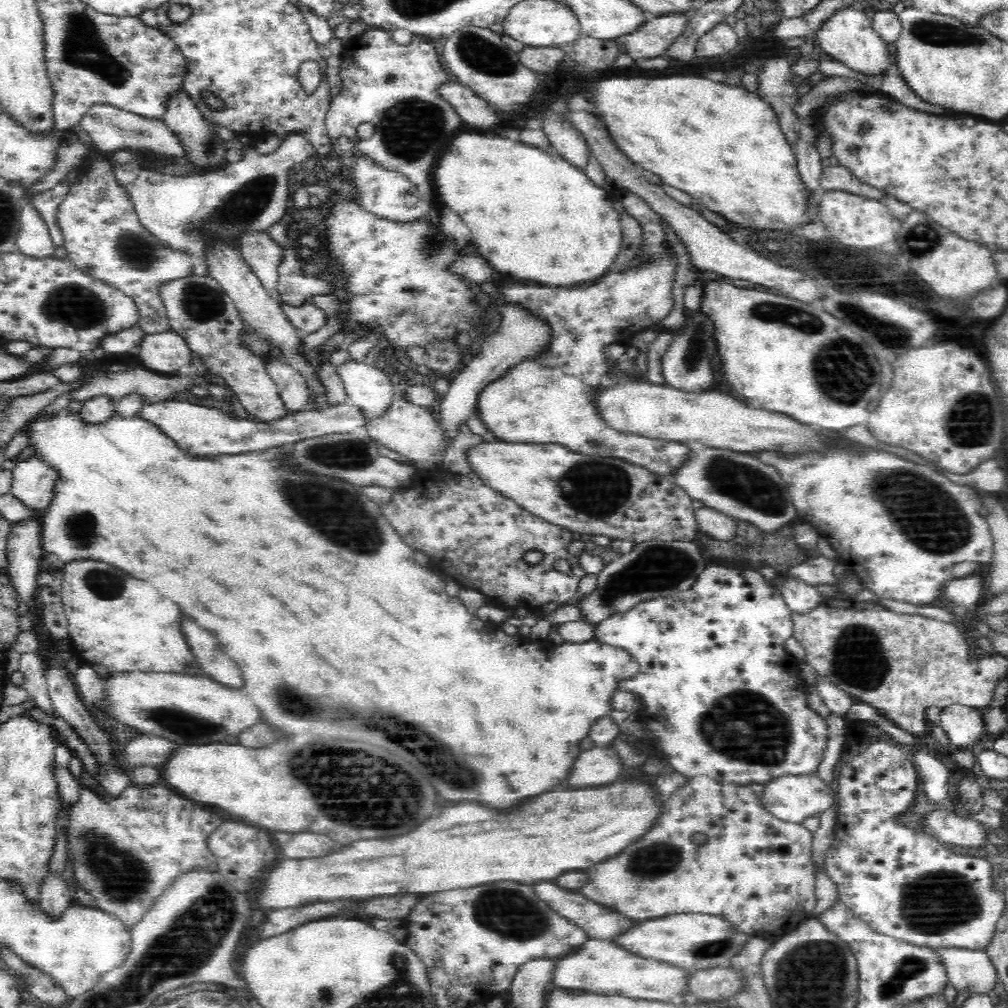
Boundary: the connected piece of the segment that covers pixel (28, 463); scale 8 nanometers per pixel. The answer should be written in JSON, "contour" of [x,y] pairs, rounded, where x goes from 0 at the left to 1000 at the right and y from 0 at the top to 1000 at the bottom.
{"contour":[[[34,450],[16,459],[12,471],[11,489],[41,514],[56,490],[58,469]]]}

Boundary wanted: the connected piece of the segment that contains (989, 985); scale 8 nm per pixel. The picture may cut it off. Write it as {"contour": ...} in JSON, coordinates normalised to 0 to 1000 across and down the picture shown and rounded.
{"contour":[[[931,940],[944,978],[951,984],[980,986],[987,982],[989,963],[976,943],[956,943],[952,940]]]}

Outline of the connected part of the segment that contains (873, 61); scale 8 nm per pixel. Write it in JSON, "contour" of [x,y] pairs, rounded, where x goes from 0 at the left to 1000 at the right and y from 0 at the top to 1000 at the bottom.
{"contour":[[[837,6],[827,11],[827,16],[823,16],[810,33],[811,44],[815,46],[819,54],[827,56],[838,66],[845,67],[851,72],[873,75],[883,65],[882,43],[867,33],[863,18],[856,7],[850,9],[848,6]]]}

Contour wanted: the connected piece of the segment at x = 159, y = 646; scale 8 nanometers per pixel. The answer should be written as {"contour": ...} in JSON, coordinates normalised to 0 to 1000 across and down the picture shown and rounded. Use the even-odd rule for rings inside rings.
{"contour":[[[81,555],[73,556],[63,561],[63,573],[62,573],[62,585],[60,591],[63,599],[63,606],[67,616],[67,634],[72,642],[73,652],[79,657],[84,659],[100,659],[109,668],[113,667],[160,667],[160,668],[179,668],[179,669],[189,669],[194,671],[202,670],[200,662],[196,659],[192,648],[189,646],[188,640],[185,637],[185,631],[181,631],[179,627],[179,615],[181,615],[181,607],[177,603],[177,599],[171,599],[171,595],[159,591],[159,587],[143,577],[143,575],[137,575],[137,573],[131,573],[127,571],[125,567],[117,565],[116,562],[103,558],[101,556],[93,555]]]}

